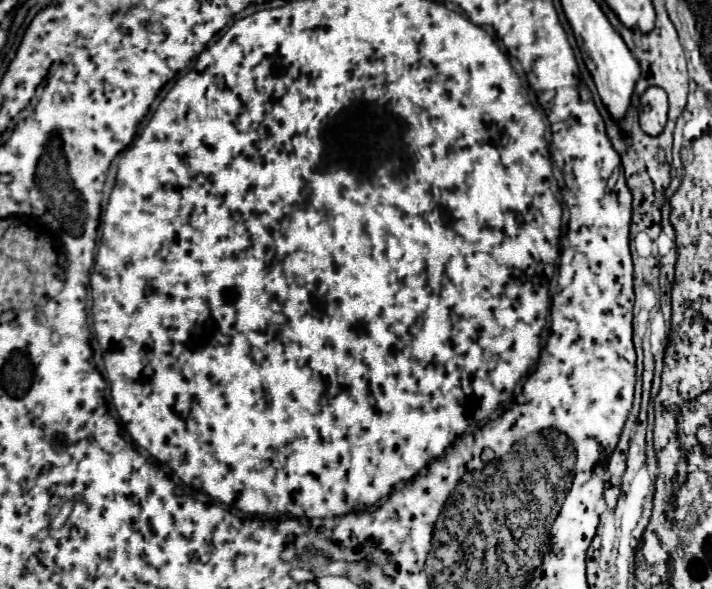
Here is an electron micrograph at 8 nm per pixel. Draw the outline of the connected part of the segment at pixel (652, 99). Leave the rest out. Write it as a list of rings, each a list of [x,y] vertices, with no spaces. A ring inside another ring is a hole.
[[[648,87],[648,91],[640,99],[640,127],[644,133],[656,137],[662,133],[666,125],[668,113],[668,97],[660,87]]]

